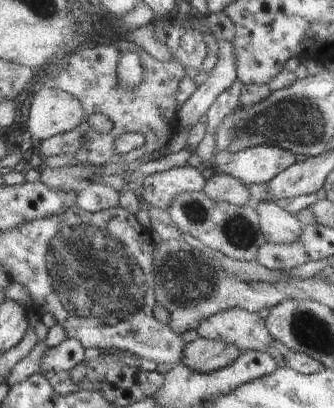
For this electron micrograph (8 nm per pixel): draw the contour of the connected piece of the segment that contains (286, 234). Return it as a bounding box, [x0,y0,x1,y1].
[256,201,303,245]

